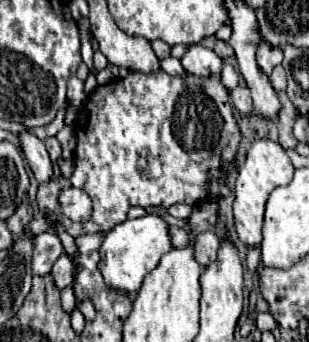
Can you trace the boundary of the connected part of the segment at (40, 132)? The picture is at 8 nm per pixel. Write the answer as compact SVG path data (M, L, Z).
M61 108L57 112L55 119L50 124L42 127L31 128L30 132L32 132L42 141L44 141L48 137L56 136L60 129L65 125L65 110L66 109Z

